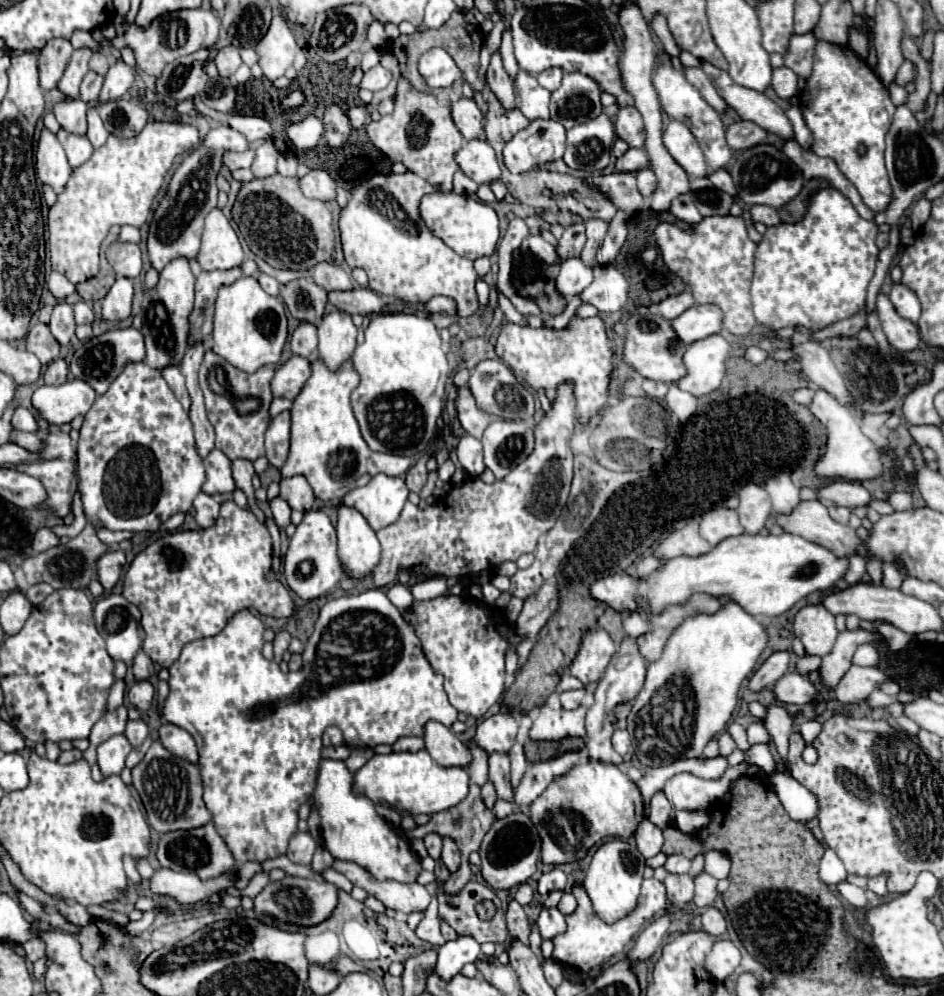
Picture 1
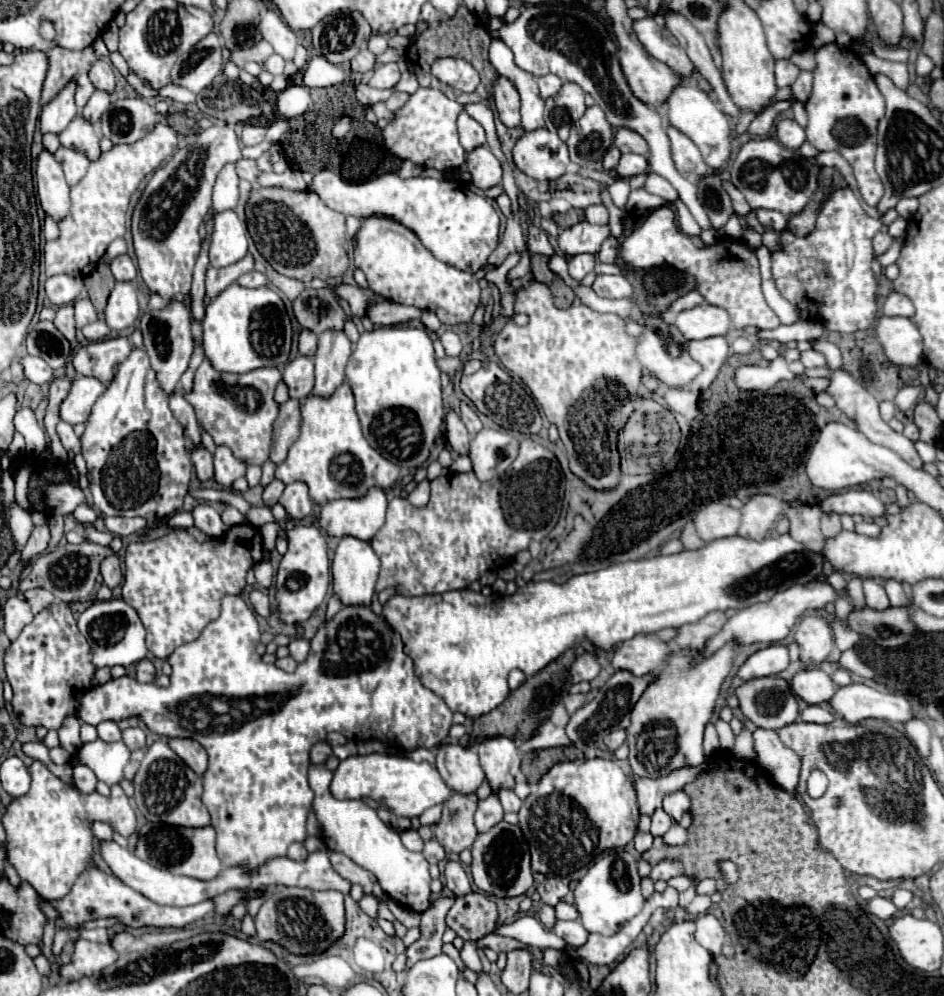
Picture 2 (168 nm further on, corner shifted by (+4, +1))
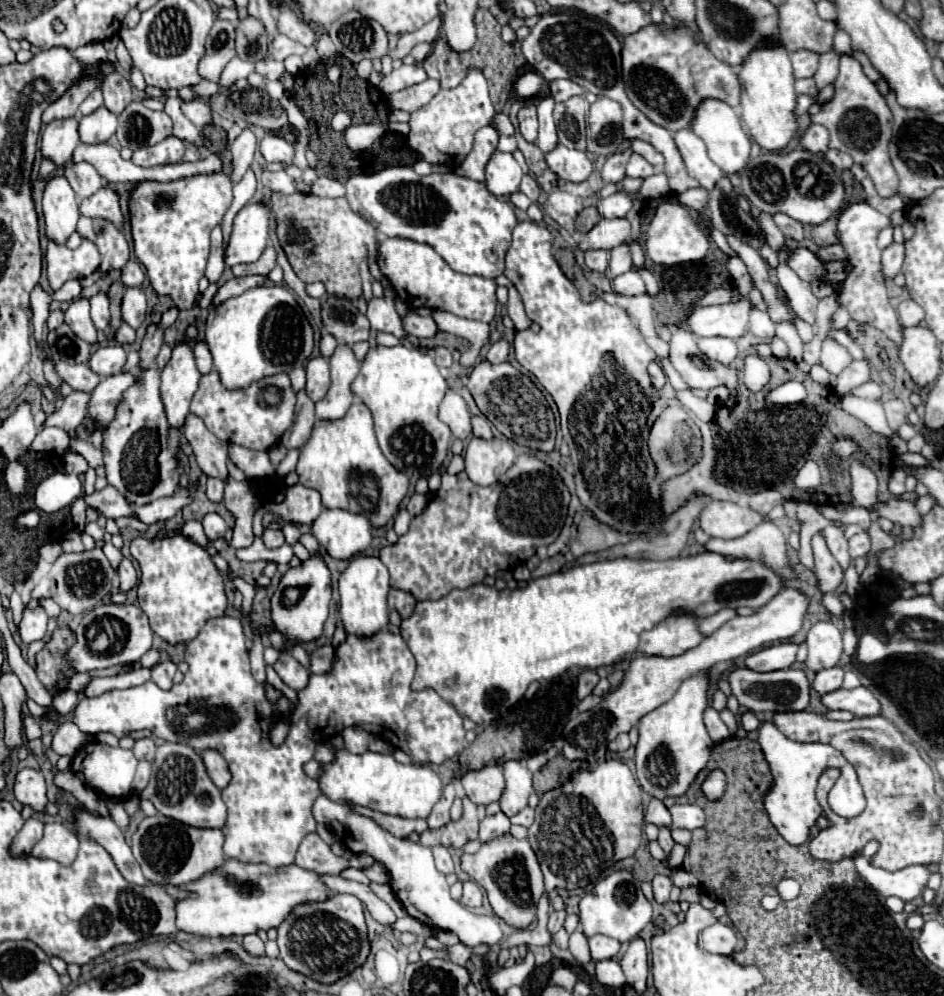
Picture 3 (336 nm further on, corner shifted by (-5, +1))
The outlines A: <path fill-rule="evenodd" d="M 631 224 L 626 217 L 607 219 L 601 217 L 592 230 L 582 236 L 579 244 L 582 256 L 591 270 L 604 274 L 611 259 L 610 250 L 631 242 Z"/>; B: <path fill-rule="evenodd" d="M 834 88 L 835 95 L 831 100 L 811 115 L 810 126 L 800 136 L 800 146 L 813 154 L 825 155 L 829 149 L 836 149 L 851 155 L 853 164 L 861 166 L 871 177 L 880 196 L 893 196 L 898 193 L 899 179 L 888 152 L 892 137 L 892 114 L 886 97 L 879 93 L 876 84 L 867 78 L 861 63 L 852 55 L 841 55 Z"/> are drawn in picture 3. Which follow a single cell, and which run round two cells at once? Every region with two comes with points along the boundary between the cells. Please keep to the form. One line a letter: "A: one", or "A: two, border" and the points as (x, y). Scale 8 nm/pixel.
A: two, border (609, 251), (597, 248), (581, 252)
B: two, border (811, 123), (819, 123), (826, 127), (829, 132), (830, 148)

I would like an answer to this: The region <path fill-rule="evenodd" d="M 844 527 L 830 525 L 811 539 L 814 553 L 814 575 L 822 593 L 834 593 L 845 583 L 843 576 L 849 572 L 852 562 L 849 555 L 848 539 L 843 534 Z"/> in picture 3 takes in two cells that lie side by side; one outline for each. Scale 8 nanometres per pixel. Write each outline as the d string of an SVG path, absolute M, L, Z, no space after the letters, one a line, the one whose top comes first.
M830 525L823 527L820 534L823 536L832 557L835 557L835 561L840 564L840 569L847 573L849 572L847 566L851 568L852 562L849 555L848 539L845 538L843 530L844 527Z
M820 533L815 534L811 539L812 550L814 553L814 575L819 590L822 593L834 593L839 585L845 583L846 572L840 569L840 564L832 557L827 544Z

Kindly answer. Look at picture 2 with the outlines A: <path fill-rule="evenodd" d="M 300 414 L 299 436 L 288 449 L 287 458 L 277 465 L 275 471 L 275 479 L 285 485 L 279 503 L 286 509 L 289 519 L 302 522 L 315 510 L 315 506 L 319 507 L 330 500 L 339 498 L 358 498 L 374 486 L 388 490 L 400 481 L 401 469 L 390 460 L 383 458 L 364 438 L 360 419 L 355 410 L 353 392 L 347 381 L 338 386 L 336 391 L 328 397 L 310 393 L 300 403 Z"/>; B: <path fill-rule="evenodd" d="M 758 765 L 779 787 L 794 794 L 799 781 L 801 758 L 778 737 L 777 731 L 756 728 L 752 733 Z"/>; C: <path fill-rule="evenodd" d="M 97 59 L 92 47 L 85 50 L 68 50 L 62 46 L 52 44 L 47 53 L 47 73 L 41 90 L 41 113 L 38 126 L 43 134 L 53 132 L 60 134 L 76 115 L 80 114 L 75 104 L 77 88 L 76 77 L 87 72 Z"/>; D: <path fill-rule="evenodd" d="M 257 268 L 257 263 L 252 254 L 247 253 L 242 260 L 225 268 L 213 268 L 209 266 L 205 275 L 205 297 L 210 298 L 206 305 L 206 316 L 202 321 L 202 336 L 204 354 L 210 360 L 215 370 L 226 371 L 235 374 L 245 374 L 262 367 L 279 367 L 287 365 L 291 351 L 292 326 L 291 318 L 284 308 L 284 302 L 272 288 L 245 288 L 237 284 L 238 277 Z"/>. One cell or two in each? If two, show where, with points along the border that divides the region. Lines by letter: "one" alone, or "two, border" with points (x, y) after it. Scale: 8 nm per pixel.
A: two, border (284, 484), (291, 481), (302, 481), (307, 486), (309, 498), (314, 506)
B: one
C: two, border (75, 78), (70, 79), (46, 103), (41, 105)
D: two, border (236, 282), (233, 281), (215, 297), (210, 299)

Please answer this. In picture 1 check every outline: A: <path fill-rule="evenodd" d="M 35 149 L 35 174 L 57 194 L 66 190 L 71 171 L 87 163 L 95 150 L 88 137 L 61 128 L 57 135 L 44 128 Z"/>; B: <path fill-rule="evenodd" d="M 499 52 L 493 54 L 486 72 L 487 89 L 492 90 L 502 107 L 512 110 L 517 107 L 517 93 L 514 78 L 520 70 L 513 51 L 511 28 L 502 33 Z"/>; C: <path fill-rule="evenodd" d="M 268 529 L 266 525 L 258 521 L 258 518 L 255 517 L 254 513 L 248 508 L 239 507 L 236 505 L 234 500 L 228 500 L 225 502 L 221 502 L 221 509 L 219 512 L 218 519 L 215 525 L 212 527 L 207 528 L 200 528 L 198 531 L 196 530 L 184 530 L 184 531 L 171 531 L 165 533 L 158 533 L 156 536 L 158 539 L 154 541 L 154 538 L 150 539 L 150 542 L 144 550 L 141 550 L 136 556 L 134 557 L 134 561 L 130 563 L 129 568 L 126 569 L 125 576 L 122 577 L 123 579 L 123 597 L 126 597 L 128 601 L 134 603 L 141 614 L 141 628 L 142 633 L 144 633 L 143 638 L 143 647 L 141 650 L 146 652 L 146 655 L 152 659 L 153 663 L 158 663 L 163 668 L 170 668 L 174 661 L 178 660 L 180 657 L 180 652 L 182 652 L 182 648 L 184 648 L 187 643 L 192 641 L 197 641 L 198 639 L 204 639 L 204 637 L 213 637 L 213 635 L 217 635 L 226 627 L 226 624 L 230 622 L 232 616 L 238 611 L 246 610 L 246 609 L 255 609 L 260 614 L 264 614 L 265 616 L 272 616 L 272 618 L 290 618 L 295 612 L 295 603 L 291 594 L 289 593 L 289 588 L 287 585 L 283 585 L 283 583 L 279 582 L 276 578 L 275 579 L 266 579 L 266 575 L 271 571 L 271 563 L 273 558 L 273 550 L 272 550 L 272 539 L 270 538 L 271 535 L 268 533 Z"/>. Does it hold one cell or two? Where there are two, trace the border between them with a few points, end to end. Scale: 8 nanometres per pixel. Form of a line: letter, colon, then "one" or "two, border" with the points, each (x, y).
A: two, border (57, 135), (57, 140), (72, 169)
B: two, border (499, 51), (503, 68), (512, 80)
C: one

